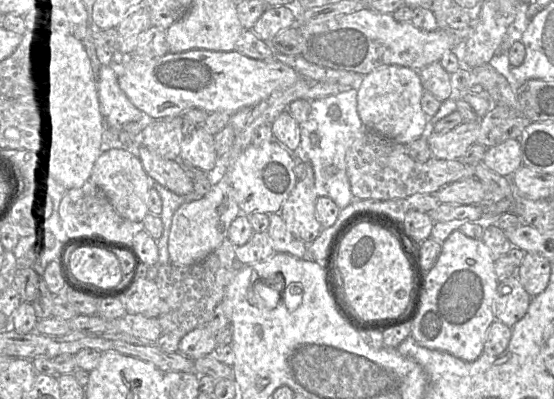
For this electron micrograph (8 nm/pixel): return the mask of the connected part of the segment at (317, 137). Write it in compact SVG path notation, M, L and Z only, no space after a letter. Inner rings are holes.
M347 89L335 95L330 95L327 97L311 100L309 118L307 121L300 124L301 141L298 150L295 153L293 153L293 155L295 158L300 158L302 159L302 161L308 161L311 164L315 175L315 191L317 196L330 198L339 207L340 210L347 207L350 203L352 203L353 200L361 200L361 199L354 199L350 190L350 183L346 170L346 152L349 146L355 140L355 138L362 135L366 131L368 131L368 129L363 124L357 110L357 89Z

